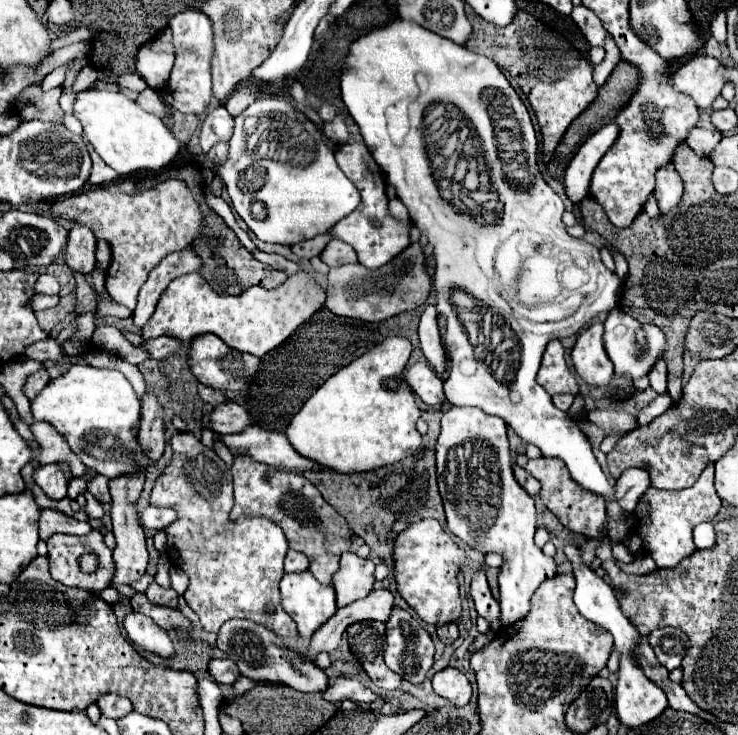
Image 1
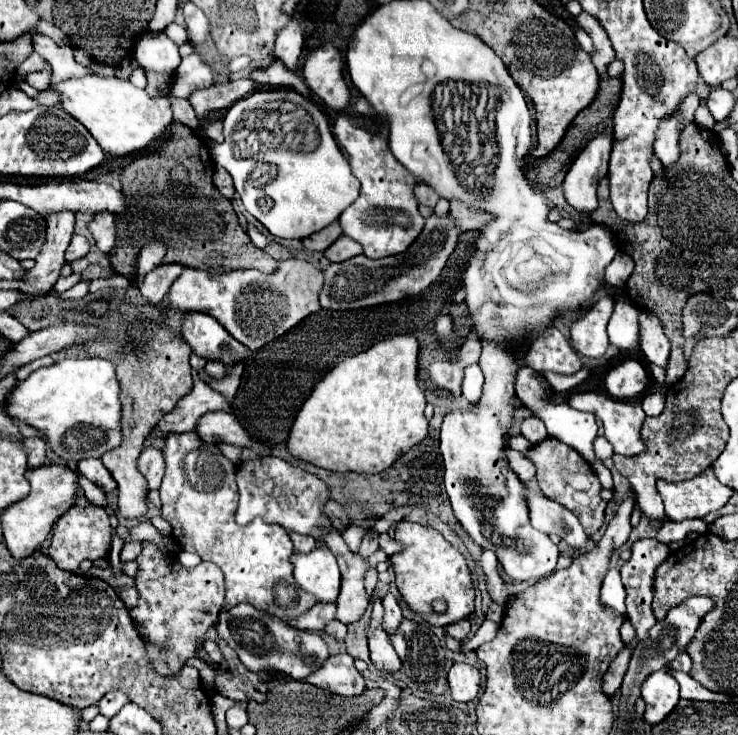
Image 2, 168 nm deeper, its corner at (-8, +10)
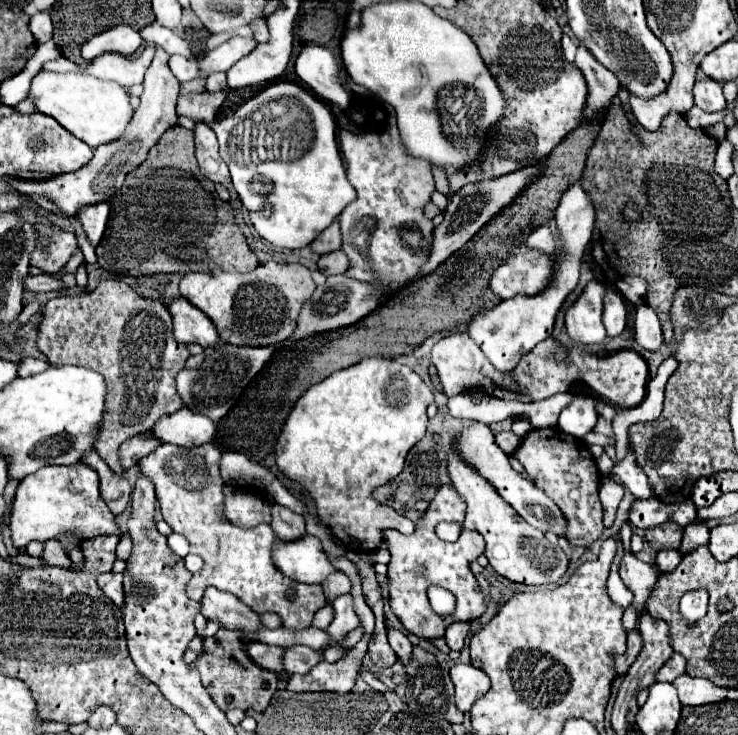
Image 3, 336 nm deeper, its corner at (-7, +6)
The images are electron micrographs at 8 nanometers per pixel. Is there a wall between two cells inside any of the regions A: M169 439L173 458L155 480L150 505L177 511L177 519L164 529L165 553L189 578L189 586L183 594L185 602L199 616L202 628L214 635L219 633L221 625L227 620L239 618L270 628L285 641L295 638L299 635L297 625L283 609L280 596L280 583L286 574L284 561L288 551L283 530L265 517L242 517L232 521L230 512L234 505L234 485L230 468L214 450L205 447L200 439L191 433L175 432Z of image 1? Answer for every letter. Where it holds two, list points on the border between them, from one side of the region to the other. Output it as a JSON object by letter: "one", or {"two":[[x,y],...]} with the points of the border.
{"A":"one"}

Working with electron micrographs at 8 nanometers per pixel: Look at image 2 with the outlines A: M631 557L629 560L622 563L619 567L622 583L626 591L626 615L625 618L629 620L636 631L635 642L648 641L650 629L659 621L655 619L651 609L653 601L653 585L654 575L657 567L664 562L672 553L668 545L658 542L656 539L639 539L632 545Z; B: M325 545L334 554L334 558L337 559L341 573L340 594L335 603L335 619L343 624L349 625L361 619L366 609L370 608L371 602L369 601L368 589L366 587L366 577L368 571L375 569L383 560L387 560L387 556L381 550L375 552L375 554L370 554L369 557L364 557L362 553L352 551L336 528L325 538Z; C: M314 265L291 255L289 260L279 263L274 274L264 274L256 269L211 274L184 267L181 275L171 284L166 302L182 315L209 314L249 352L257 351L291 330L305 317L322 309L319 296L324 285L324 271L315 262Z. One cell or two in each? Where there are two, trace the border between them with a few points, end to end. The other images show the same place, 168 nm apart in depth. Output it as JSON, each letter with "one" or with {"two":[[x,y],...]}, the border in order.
{"A":"one","B":"one","C":"one"}

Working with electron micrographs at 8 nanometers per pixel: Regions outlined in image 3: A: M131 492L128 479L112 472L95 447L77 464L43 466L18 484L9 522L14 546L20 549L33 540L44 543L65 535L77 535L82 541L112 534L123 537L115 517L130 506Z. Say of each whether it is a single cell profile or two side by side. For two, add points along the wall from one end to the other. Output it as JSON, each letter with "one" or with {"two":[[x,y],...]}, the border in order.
{"A":{"two":[[81,461],[89,465],[97,474],[99,495],[114,517]]}}

